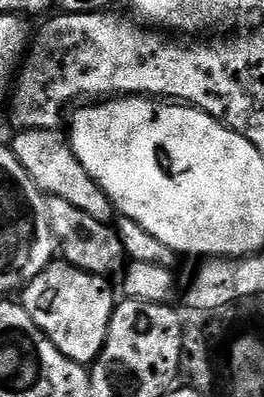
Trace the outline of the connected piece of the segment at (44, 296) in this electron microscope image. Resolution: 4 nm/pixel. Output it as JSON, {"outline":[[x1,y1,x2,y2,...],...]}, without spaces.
{"outline":[[60,261,44,269,40,275,33,274,22,288,21,302,33,317,33,321,53,341,53,345,65,357,84,365,94,363,107,340,111,315,115,311,117,296,102,275,90,275,72,263]]}

